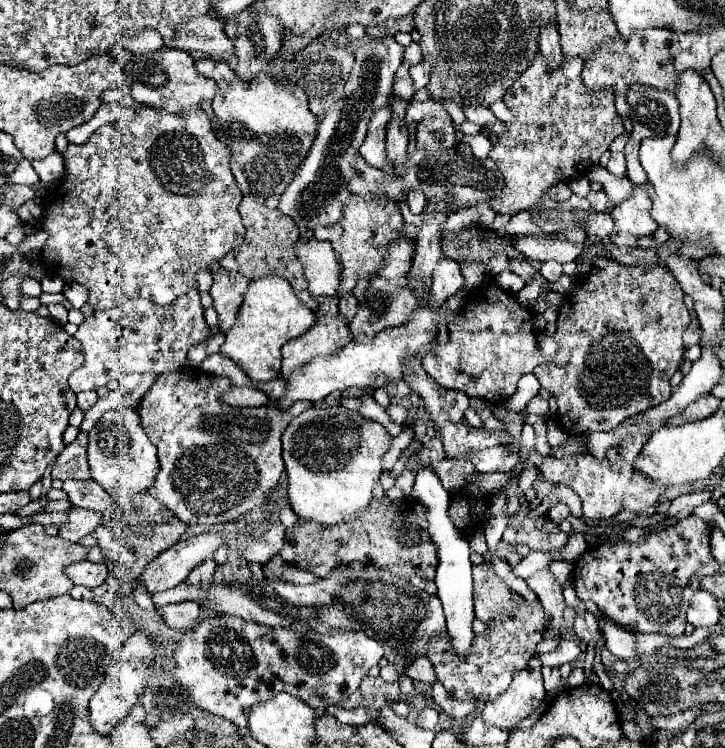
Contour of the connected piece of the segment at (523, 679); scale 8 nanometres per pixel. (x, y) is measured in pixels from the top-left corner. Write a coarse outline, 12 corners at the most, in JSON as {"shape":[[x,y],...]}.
{"shape":[[532,657],[508,689],[482,707],[484,723],[514,731],[546,697]]}

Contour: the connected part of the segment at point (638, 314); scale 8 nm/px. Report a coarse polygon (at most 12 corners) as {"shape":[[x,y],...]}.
{"shape":[[660,265],[564,295],[534,369],[572,435],[670,397],[690,313]]}

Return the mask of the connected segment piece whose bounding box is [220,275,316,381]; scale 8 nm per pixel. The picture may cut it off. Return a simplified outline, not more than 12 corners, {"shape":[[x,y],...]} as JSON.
{"shape":[[282,277],[250,281],[220,349],[252,381],[280,375],[282,345],[314,311]]}

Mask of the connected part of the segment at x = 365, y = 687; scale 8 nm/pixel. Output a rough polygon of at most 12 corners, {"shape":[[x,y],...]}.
{"shape":[[366,676],[340,707],[380,711],[398,700],[399,683]]}

